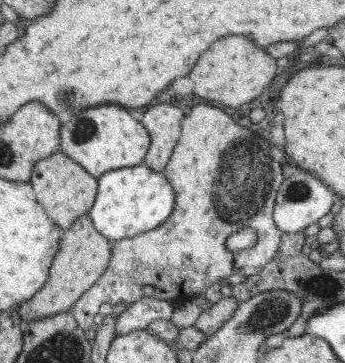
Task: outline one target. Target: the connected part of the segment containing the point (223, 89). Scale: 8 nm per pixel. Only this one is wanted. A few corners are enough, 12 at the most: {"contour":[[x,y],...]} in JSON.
{"contour":[[246,36],[212,43],[193,93],[230,108],[260,104],[276,59]]}

